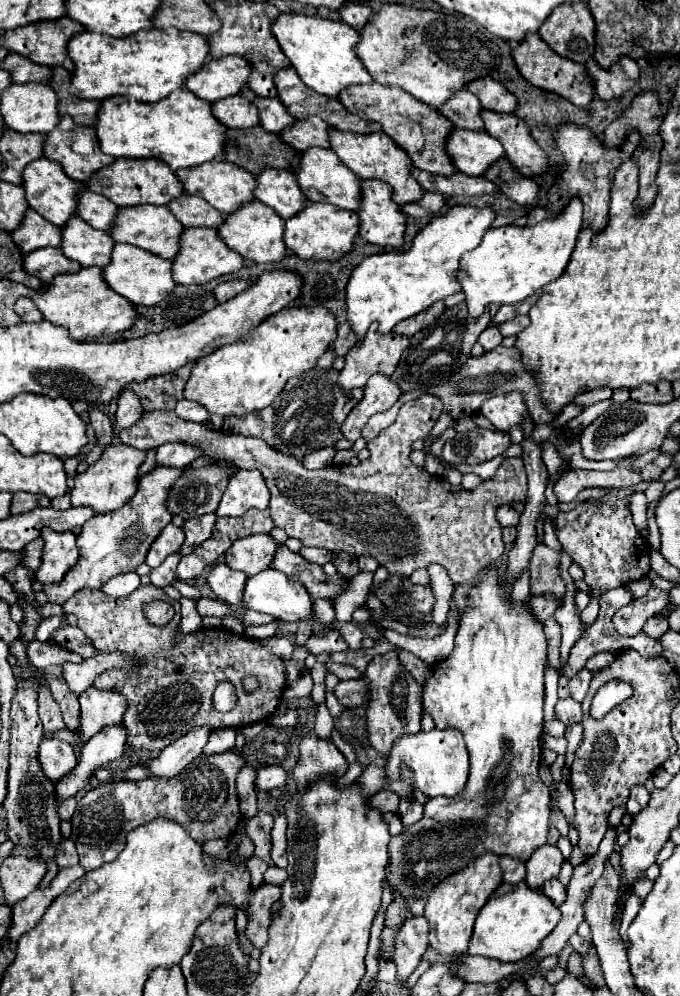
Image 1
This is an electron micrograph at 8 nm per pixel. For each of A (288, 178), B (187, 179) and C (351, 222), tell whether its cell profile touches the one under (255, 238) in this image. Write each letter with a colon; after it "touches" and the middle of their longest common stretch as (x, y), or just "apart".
A: touches (270, 207)
B: touches (240, 207)
C: touches (284, 238)

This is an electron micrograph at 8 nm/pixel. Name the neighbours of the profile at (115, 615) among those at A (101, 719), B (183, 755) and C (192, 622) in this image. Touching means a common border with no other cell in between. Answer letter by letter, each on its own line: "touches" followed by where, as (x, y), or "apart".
A: touches (120, 692)
B: touches (180, 737)
C: touches (178, 625)

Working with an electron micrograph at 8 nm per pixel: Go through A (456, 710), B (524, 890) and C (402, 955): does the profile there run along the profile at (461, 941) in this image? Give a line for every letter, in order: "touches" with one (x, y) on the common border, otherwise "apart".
A: touches (461, 870)
B: touches (477, 914)
C: touches (428, 929)

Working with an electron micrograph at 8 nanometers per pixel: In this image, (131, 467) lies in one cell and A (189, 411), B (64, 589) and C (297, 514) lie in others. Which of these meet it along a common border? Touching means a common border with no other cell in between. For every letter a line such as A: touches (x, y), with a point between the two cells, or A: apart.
A: apart
B: touches (124, 503)
C: touches (131, 446)

